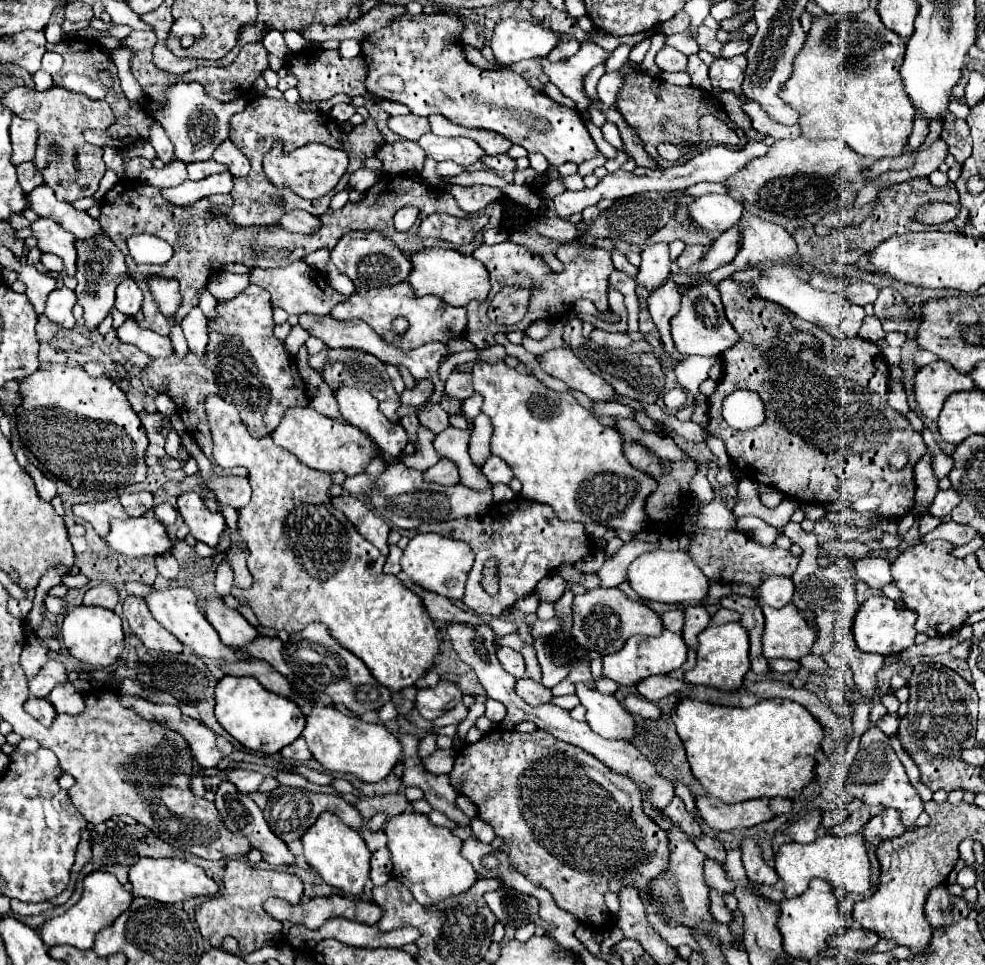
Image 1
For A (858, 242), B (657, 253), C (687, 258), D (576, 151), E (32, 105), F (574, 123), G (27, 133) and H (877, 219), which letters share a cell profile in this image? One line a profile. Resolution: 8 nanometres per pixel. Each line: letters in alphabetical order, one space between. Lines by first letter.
A H
B
C
D F
E
G

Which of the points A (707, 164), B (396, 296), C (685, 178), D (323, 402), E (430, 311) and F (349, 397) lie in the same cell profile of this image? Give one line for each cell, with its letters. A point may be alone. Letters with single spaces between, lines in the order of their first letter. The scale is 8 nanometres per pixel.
A C
B E
D
F

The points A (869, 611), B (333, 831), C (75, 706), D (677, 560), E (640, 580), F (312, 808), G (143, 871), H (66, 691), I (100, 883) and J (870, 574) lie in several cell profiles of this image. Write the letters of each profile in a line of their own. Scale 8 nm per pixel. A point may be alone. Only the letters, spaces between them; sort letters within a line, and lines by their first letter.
A
B
C H
D E
F
G
I
J

